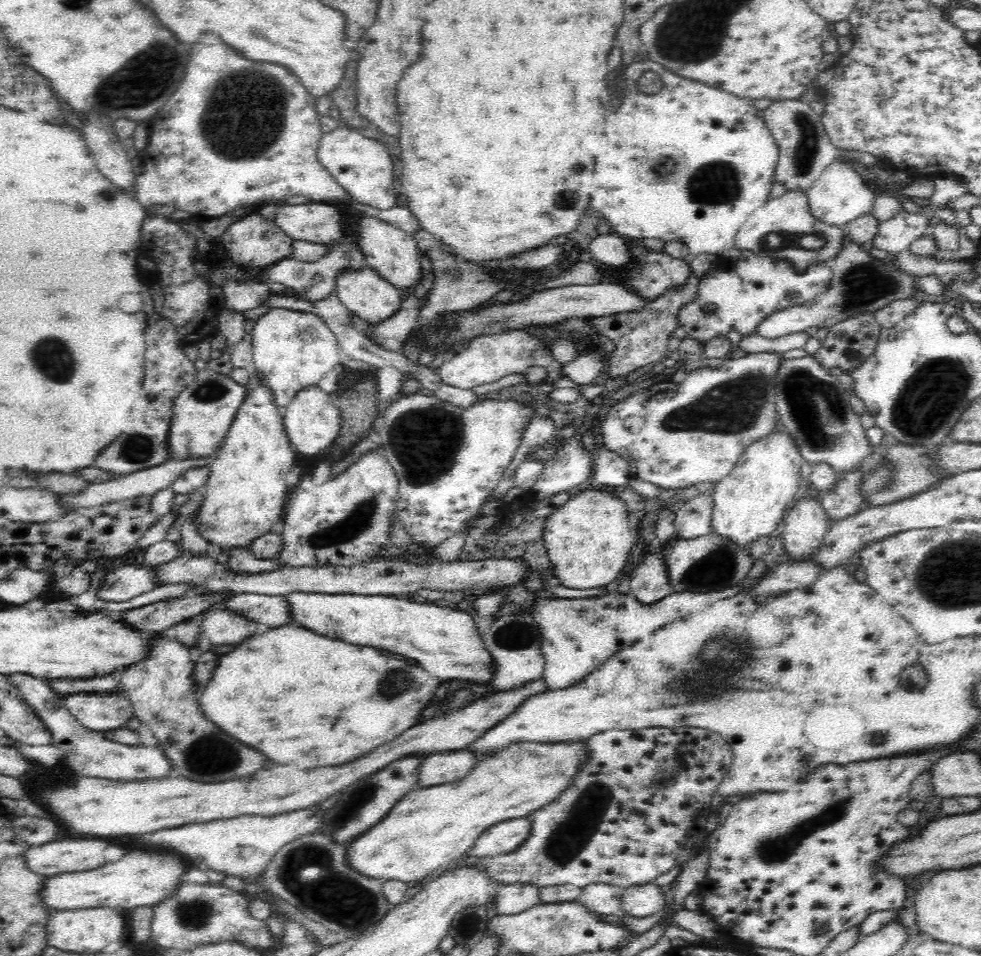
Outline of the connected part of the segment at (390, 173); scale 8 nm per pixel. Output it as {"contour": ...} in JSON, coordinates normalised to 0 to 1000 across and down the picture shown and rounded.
{"contour":[[[346,132],[330,139],[323,157],[323,166],[335,181],[354,199],[361,211],[375,213],[387,220],[404,215],[402,204],[402,172],[398,160],[386,146],[375,144],[357,133]]]}

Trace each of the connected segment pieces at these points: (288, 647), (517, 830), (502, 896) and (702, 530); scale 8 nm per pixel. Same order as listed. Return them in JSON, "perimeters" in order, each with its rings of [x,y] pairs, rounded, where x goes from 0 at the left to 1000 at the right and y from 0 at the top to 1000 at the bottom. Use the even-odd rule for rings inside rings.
{"perimeters":[[[[294,653],[257,665],[228,684],[203,728],[203,737],[212,753],[239,772],[269,787],[283,799],[296,799],[300,793],[290,782],[290,774],[304,770],[294,766],[294,762],[306,759],[310,749],[320,749],[320,734],[361,736],[373,730],[383,734],[406,732],[422,720],[422,713],[432,713],[438,706],[423,694],[420,703],[416,703],[412,691],[377,676],[359,676],[330,667],[306,654]]],[[[539,856],[510,860],[506,864],[499,864],[499,868],[493,868],[493,872],[489,872],[478,893],[489,897],[522,891],[540,877],[541,870],[542,861]]],[[[532,924],[510,925],[502,948],[511,958],[530,956],[530,954],[550,946],[550,930],[549,927]]],[[[715,514],[706,522],[701,522],[694,532],[688,536],[687,552],[691,563],[705,564],[726,558],[726,535],[725,515]]]]}

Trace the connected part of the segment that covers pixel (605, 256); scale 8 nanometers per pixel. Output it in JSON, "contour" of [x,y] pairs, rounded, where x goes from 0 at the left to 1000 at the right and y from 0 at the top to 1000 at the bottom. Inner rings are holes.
{"contour":[[[620,244],[609,246],[600,255],[603,269],[625,279],[634,279],[642,272],[642,262],[637,248],[632,245]]]}

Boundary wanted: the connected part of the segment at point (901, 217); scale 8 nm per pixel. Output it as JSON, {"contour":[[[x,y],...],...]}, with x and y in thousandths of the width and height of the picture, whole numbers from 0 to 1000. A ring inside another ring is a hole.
{"contour":[[[917,221],[911,228],[896,232],[890,258],[903,262],[907,269],[926,262],[926,258],[940,246],[948,244],[952,231],[942,222]]]}

